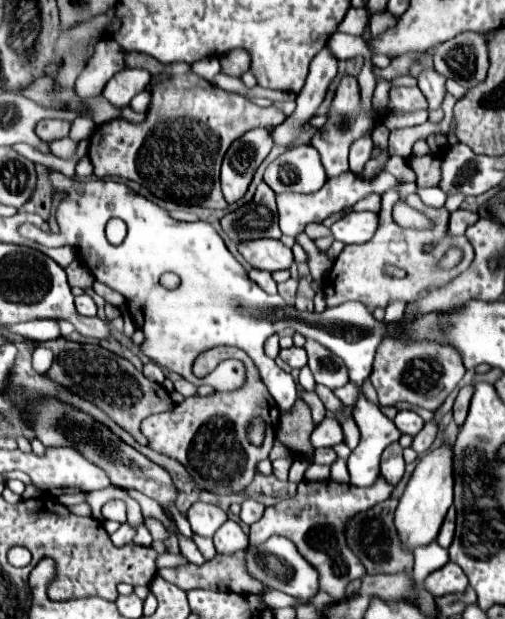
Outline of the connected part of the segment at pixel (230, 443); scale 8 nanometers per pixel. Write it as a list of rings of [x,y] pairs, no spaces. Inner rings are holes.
[[[217,347],[201,353],[193,365],[193,373],[197,377],[205,377],[215,369],[219,359],[225,357],[237,357],[245,363],[247,385],[243,389],[233,393],[211,393],[207,397],[187,397],[171,411],[147,417],[141,423],[141,433],[147,437],[153,451],[181,461],[199,489],[215,495],[237,495],[249,487],[257,473],[257,463],[269,457],[273,447],[273,441],[265,441],[261,447],[251,445],[245,433],[247,423],[255,415],[277,415],[279,421],[279,407],[265,387],[253,359],[237,347]]]

